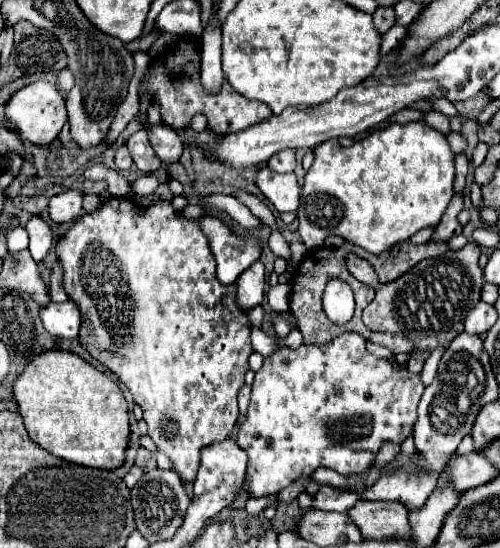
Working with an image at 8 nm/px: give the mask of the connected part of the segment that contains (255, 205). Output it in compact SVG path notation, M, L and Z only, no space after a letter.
M240 191L240 193L236 193L236 197L252 211L252 215L254 217L258 217L264 225L270 225L272 229L276 227L276 219L274 219L274 215L272 215L272 211L258 199L258 197L254 197L254 195L248 195L248 193L244 193L244 191Z

